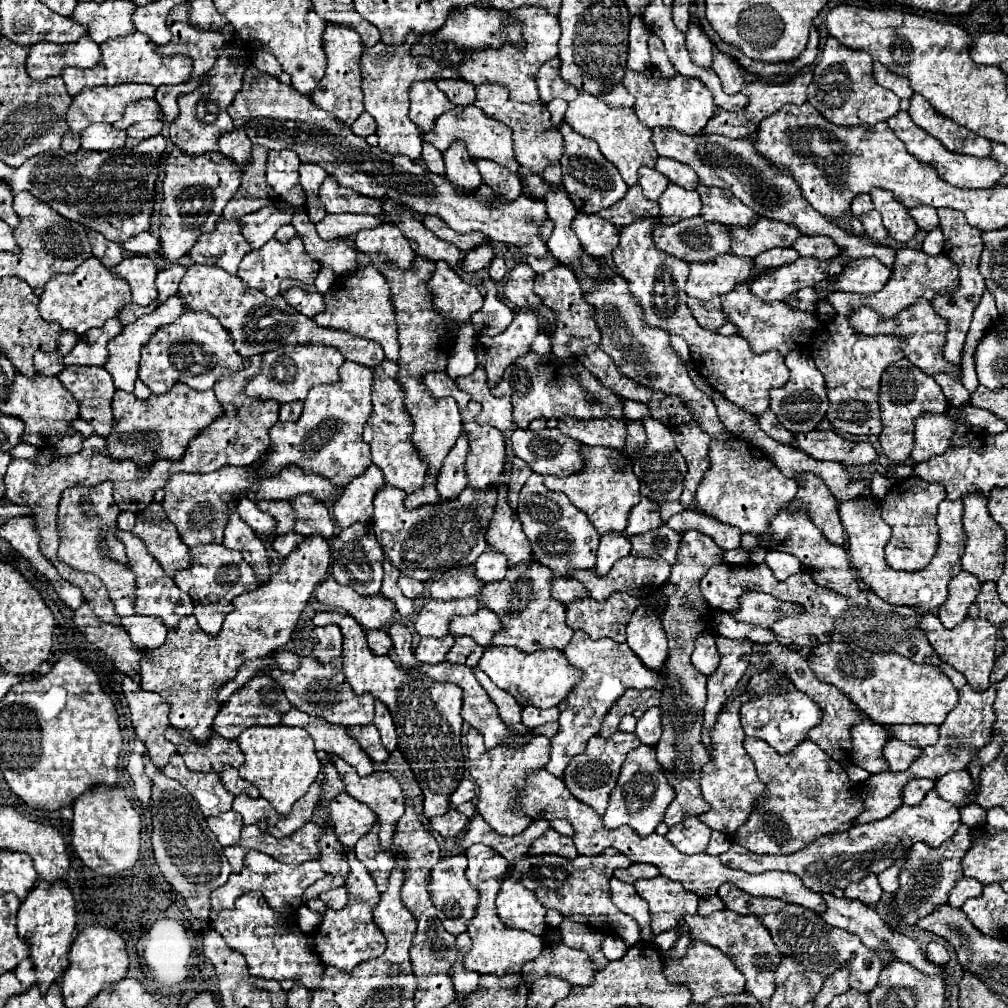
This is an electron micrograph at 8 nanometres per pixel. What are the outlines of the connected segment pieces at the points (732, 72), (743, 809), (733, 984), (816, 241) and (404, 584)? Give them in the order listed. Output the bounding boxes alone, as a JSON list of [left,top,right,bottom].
[[712,52,744,96],[700,692,764,834],[664,942,744,1004],[792,236,844,260],[398,576,424,598]]

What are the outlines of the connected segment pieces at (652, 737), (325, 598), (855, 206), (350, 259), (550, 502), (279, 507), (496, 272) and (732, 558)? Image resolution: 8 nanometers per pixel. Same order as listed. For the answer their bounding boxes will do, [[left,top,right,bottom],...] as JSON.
[[636,708,662,746],[316,578,396,630],[852,194,874,218],[292,212,358,276],[518,474,600,576],[258,500,296,534],[488,256,506,282],[724,548,750,564]]

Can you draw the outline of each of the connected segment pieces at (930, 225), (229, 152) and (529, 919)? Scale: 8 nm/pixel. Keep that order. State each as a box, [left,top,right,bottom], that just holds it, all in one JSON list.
[[910,206,940,232],[218,128,252,170],[496,880,548,936]]

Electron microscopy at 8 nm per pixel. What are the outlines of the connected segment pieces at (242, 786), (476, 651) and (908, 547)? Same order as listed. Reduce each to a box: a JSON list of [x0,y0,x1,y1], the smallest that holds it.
[[220,768,260,798],[446,636,484,666],[882,476,946,572]]

